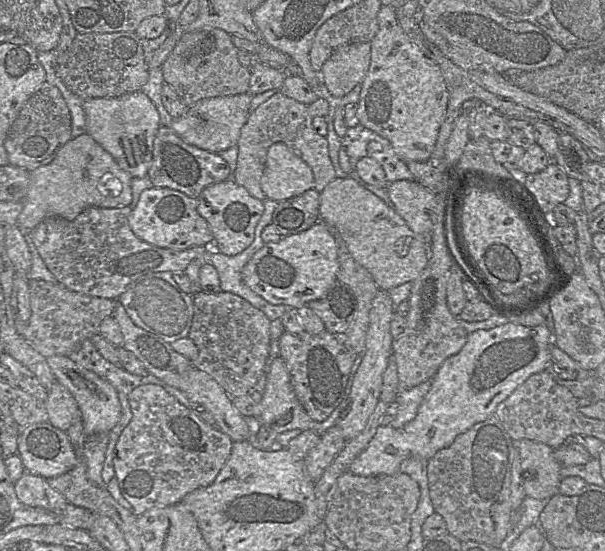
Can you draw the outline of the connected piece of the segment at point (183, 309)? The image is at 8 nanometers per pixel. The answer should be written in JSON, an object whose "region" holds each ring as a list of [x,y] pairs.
{"region":[[[155,272],[139,277],[117,299],[138,326],[172,343],[189,334],[194,316],[193,293],[184,292],[173,279],[173,272]]]}

